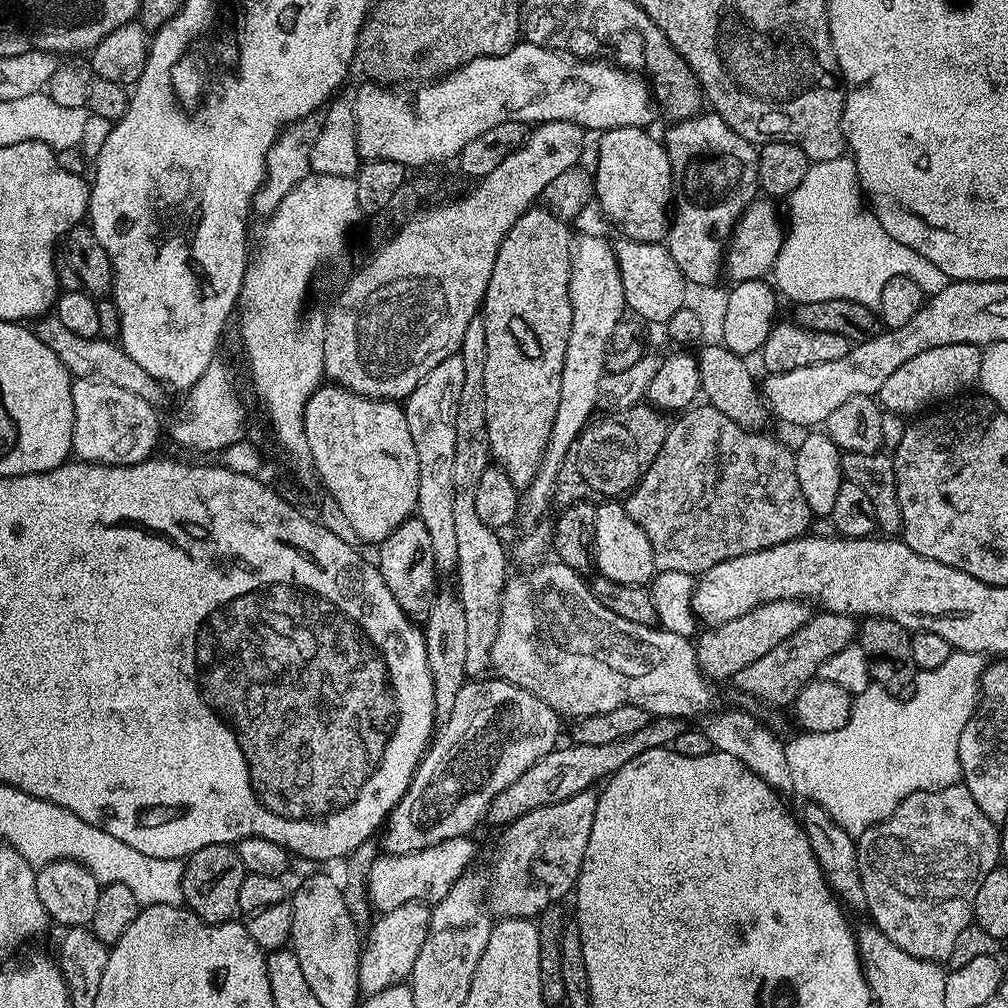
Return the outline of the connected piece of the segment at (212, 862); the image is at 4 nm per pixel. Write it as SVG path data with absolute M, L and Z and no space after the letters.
M230 844L202 846L193 856L184 860L182 894L189 912L208 924L226 924L238 916L238 893L245 878L244 863Z

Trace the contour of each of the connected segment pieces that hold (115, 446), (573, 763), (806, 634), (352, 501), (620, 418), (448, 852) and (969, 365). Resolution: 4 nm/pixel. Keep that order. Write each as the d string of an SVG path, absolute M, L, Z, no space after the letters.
M93 380L72 381L74 430L72 452L75 459L89 464L141 464L153 455L156 439L162 436L162 424L156 417L153 401L138 398L122 386L110 386Z
M657 716L641 730L614 742L601 745L571 743L566 744L564 748L558 746L530 766L517 782L512 782L506 790L495 796L494 802L488 808L487 823L504 828L538 806L552 805L554 802L565 801L576 793L587 791L594 786L592 784L605 781L638 754L654 748L669 747L674 739L687 731L687 728L687 721L683 717Z
M817 611L809 617L809 620L790 638L778 642L774 650L766 650L762 658L750 662L743 670L738 670L731 679L733 685L737 684L748 696L756 700L765 700L768 704L795 705L796 696L810 681L817 679L822 662L838 650L842 650L847 644L853 643L858 636L858 624L851 615L843 612Z
M328 382L317 388L306 402L304 425L319 483L322 486L324 483L323 491L336 499L338 510L346 514L361 542L379 545L415 513L418 502L418 450L414 450L414 438L410 438L406 414L397 401L372 400Z
M641 402L629 409L600 414L589 420L580 432L574 450L566 454L562 468L558 470L555 503L567 506L578 500L612 502L631 492L646 474L650 462L654 462L666 438L670 424L663 419L667 420L657 409Z
M468 836L450 838L426 850L418 850L401 856L380 854L380 857L369 868L368 880L366 879L369 905L377 913L383 914L402 906L403 903L435 902L446 898L454 882L458 882L458 878L471 869L468 867L471 866L475 856L476 844Z
M951 344L926 350L926 354L910 358L906 366L898 366L898 370L894 370L890 378L886 378L886 383L878 393L879 403L889 412L909 414L908 412L919 413L927 409L927 404L932 399L947 401L949 398L959 397L963 388L975 385L979 381L981 355L981 349L975 344Z

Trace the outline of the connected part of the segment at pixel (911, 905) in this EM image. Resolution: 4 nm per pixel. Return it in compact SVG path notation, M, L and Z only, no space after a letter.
M957 782L932 792L915 792L896 807L894 814L856 840L858 874L862 874L862 890L866 890L864 908L875 924L894 946L906 950L914 958L947 961L958 934L973 923L976 911L974 902L978 898L978 886L982 886L984 875L1001 863L1001 829L974 802L974 797L964 783Z

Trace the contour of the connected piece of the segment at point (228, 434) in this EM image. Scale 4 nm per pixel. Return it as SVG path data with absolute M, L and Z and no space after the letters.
M214 362L206 366L206 374L198 380L195 386L187 393L184 400L184 409L172 420L172 425L167 425L166 436L181 444L184 448L189 448L192 452L216 452L223 454L230 446L234 446L239 440L245 439L244 433L244 404L236 397L236 388L232 385L232 372L221 362Z

